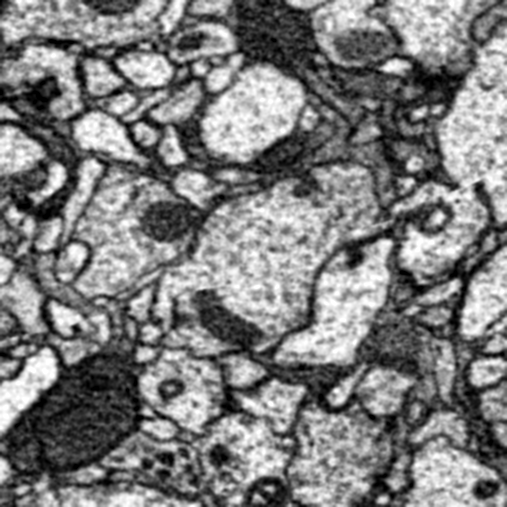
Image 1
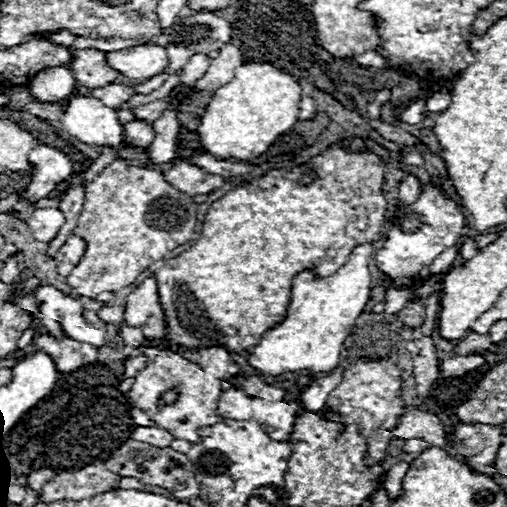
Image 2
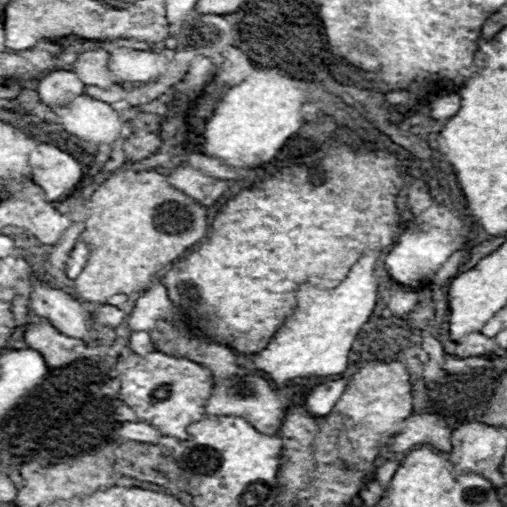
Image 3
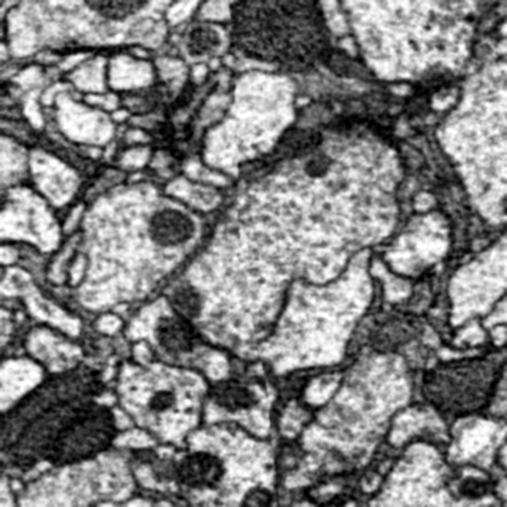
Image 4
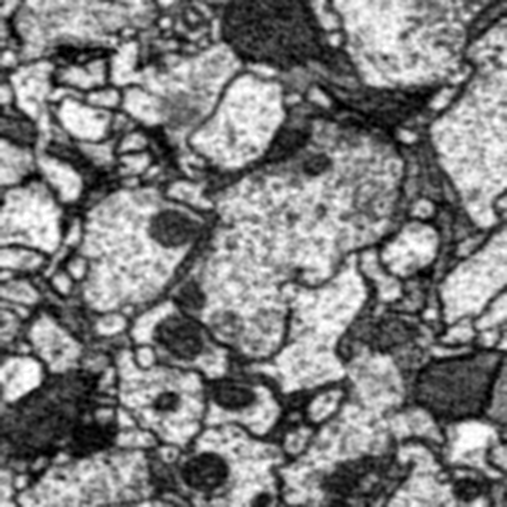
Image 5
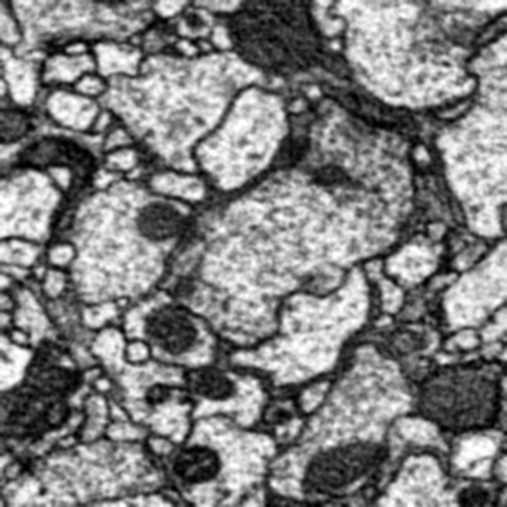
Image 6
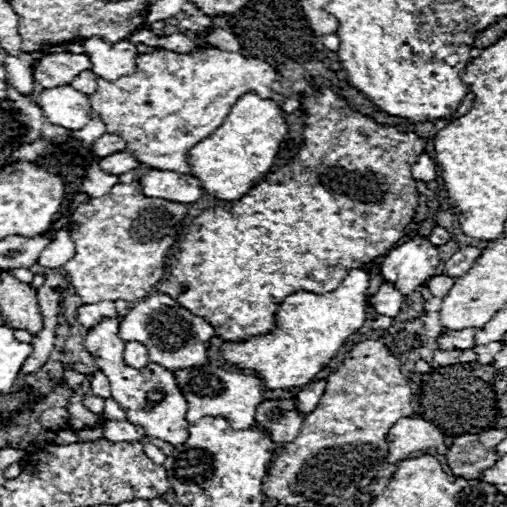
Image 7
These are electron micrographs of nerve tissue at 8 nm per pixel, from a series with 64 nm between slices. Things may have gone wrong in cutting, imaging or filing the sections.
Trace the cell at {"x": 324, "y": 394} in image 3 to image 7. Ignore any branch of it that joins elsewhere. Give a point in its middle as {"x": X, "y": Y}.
{"x": 306, "y": 402}

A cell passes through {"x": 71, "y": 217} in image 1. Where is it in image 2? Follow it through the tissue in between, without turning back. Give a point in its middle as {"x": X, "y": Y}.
{"x": 72, "y": 204}

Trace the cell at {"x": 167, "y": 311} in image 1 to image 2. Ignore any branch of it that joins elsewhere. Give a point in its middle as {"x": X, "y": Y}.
{"x": 143, "y": 310}

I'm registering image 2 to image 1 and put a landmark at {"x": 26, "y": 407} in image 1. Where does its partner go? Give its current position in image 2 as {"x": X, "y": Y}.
{"x": 24, "y": 414}

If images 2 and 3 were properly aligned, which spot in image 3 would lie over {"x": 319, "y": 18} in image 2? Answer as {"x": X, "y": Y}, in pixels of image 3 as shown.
{"x": 328, "y": 21}

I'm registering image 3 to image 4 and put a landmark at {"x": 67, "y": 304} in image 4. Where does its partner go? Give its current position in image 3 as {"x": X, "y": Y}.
{"x": 66, "y": 296}

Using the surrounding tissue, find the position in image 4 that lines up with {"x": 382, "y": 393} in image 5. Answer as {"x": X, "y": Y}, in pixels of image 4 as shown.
{"x": 388, "y": 394}

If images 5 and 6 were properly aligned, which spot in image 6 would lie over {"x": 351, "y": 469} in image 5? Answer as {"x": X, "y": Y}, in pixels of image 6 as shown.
{"x": 344, "y": 460}

